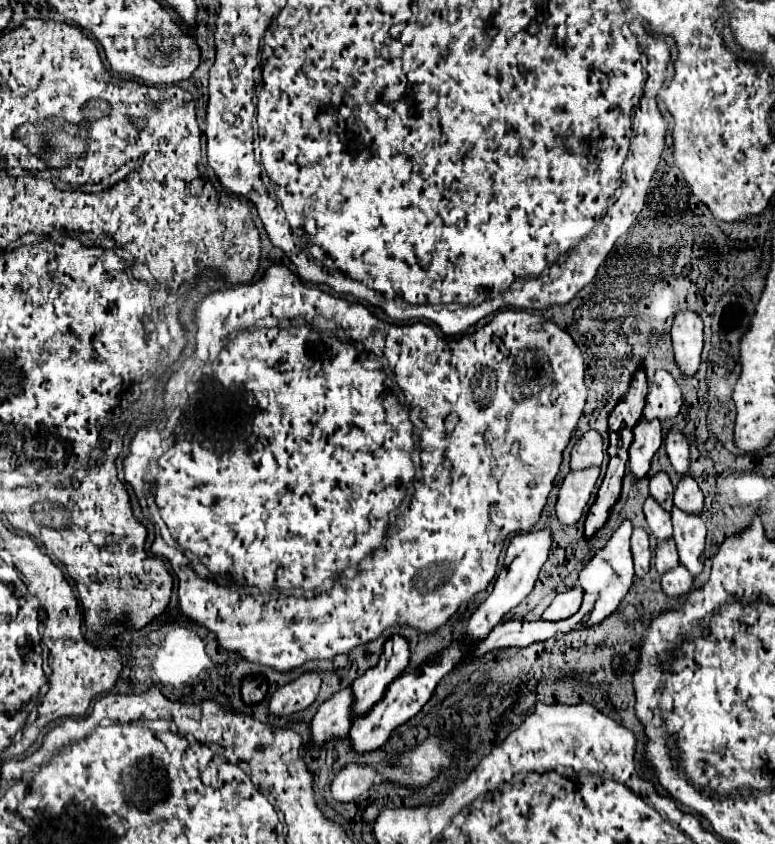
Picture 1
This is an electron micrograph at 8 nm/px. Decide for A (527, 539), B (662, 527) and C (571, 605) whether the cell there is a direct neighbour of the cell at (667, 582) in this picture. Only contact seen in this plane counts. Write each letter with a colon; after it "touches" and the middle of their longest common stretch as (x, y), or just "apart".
A: apart
B: apart
C: apart

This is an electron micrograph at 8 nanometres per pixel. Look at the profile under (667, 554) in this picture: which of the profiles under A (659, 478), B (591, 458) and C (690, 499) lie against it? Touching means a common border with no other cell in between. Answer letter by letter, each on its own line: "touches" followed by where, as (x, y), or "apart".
A: apart
B: apart
C: apart

